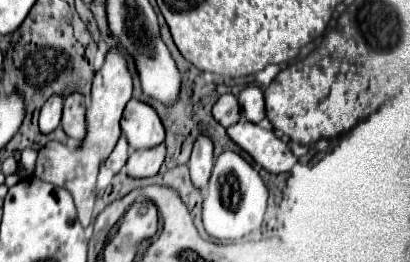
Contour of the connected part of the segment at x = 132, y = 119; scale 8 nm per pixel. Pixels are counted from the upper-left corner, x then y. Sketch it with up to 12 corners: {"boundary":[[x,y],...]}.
{"boundary":[[135,98],[123,112],[121,130],[133,150],[165,140],[155,108]]}

